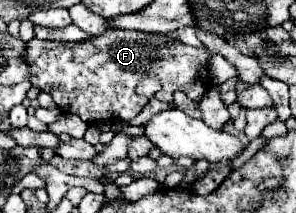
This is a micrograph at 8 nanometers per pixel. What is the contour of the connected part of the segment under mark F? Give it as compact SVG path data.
M116 29L108 31L104 35L96 35L84 43L62 43L62 41L42 41L42 39L32 39L26 43L26 53L24 61L28 61L28 67L32 69L30 83L38 87L40 91L52 95L56 105L60 107L62 113L72 113L78 115L86 123L96 123L96 121L116 121L116 119L132 119L136 117L142 107L148 103L146 97L136 95L136 85L144 75L156 75L162 79L162 91L158 91L156 99L164 103L172 103L174 91L184 91L192 101L200 101L204 93L210 87L208 79L208 55L204 49L188 47L178 41L168 39L166 35L158 33L144 33L144 31L126 31L126 29Z

